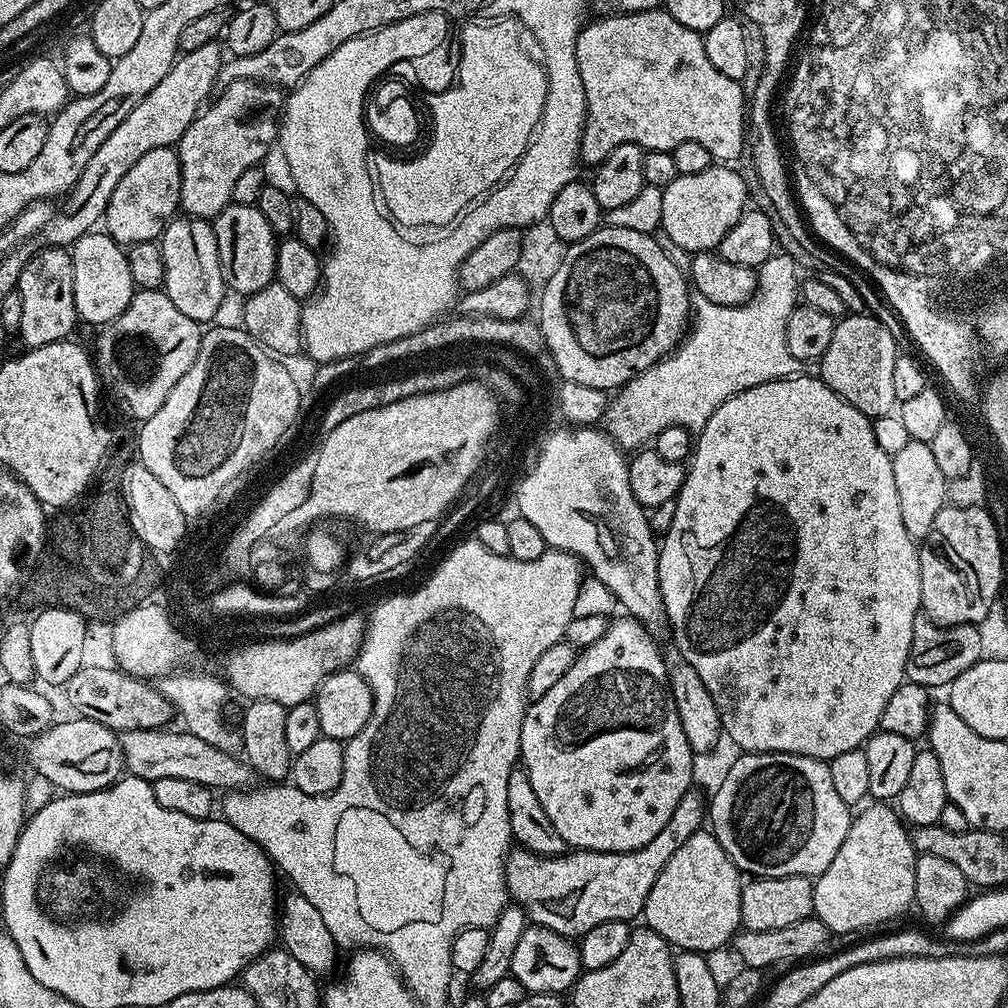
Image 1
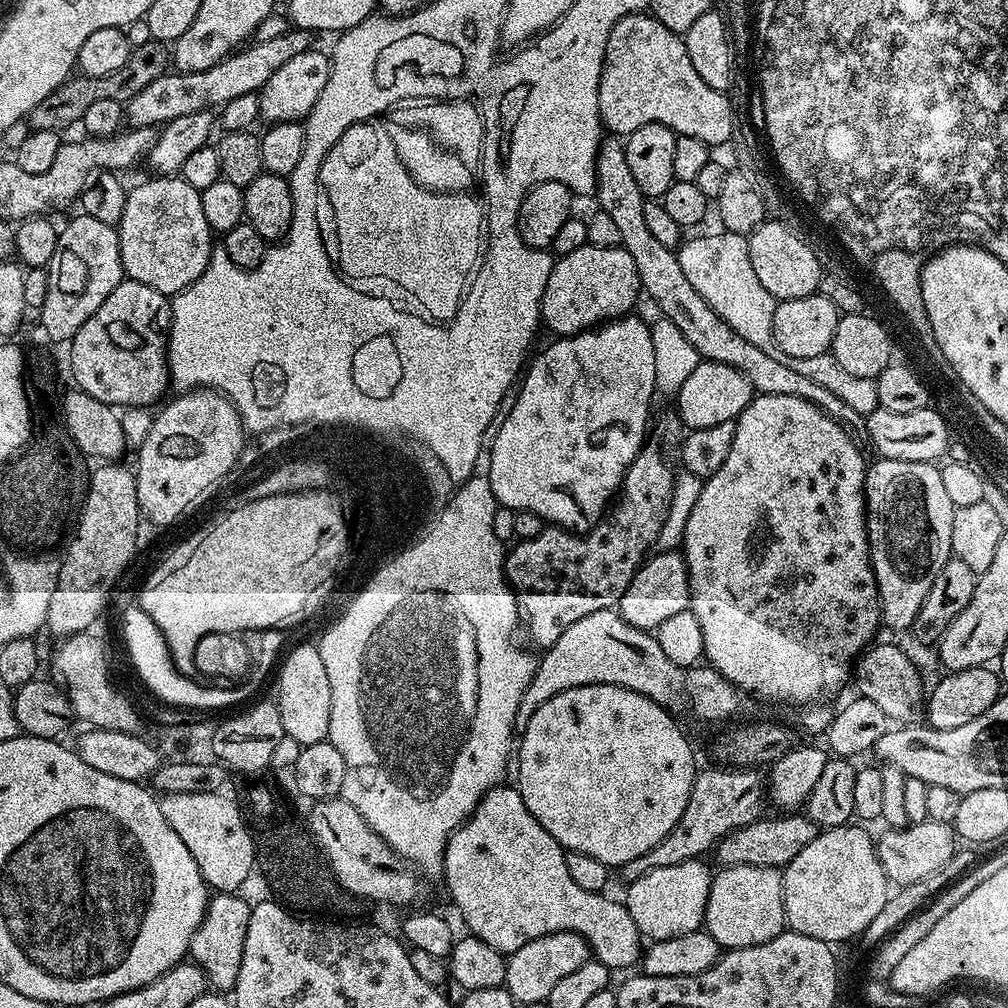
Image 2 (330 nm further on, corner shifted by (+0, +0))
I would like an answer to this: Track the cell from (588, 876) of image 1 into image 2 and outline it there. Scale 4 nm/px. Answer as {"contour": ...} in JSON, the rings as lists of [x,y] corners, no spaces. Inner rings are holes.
{"contour":[[[555,932],[534,938],[518,950],[514,950],[506,960],[506,978],[503,987],[516,999],[517,1005],[543,1005],[550,990],[562,982],[569,974],[582,966],[590,958],[588,943],[573,932]]]}

